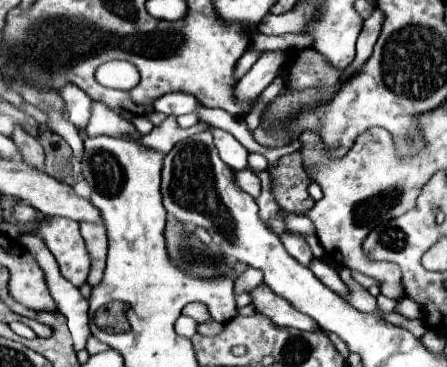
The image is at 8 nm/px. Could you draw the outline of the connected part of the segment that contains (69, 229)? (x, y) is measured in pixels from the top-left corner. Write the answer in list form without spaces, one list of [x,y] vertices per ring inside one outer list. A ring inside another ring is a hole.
[[[43,217],[35,223],[35,233],[45,241],[57,259],[61,275],[81,287],[91,269],[91,257],[79,233],[79,223],[67,217]]]

